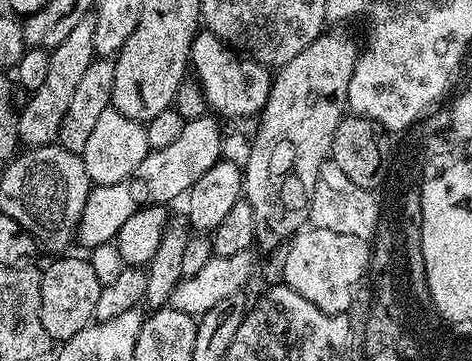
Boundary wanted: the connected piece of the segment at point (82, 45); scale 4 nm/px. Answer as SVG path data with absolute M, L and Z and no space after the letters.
M95 16L83 17L74 31L62 39L62 43L53 45L50 50L50 68L46 74L46 80L42 87L27 98L28 102L19 110L18 135L21 146L33 149L43 145L51 145L60 136L62 118L66 115L66 110L70 108L70 103L74 99L74 91L78 87L78 82L82 80L82 74L86 72L86 67L90 67L92 62L97 60L98 54L94 47L94 23Z

